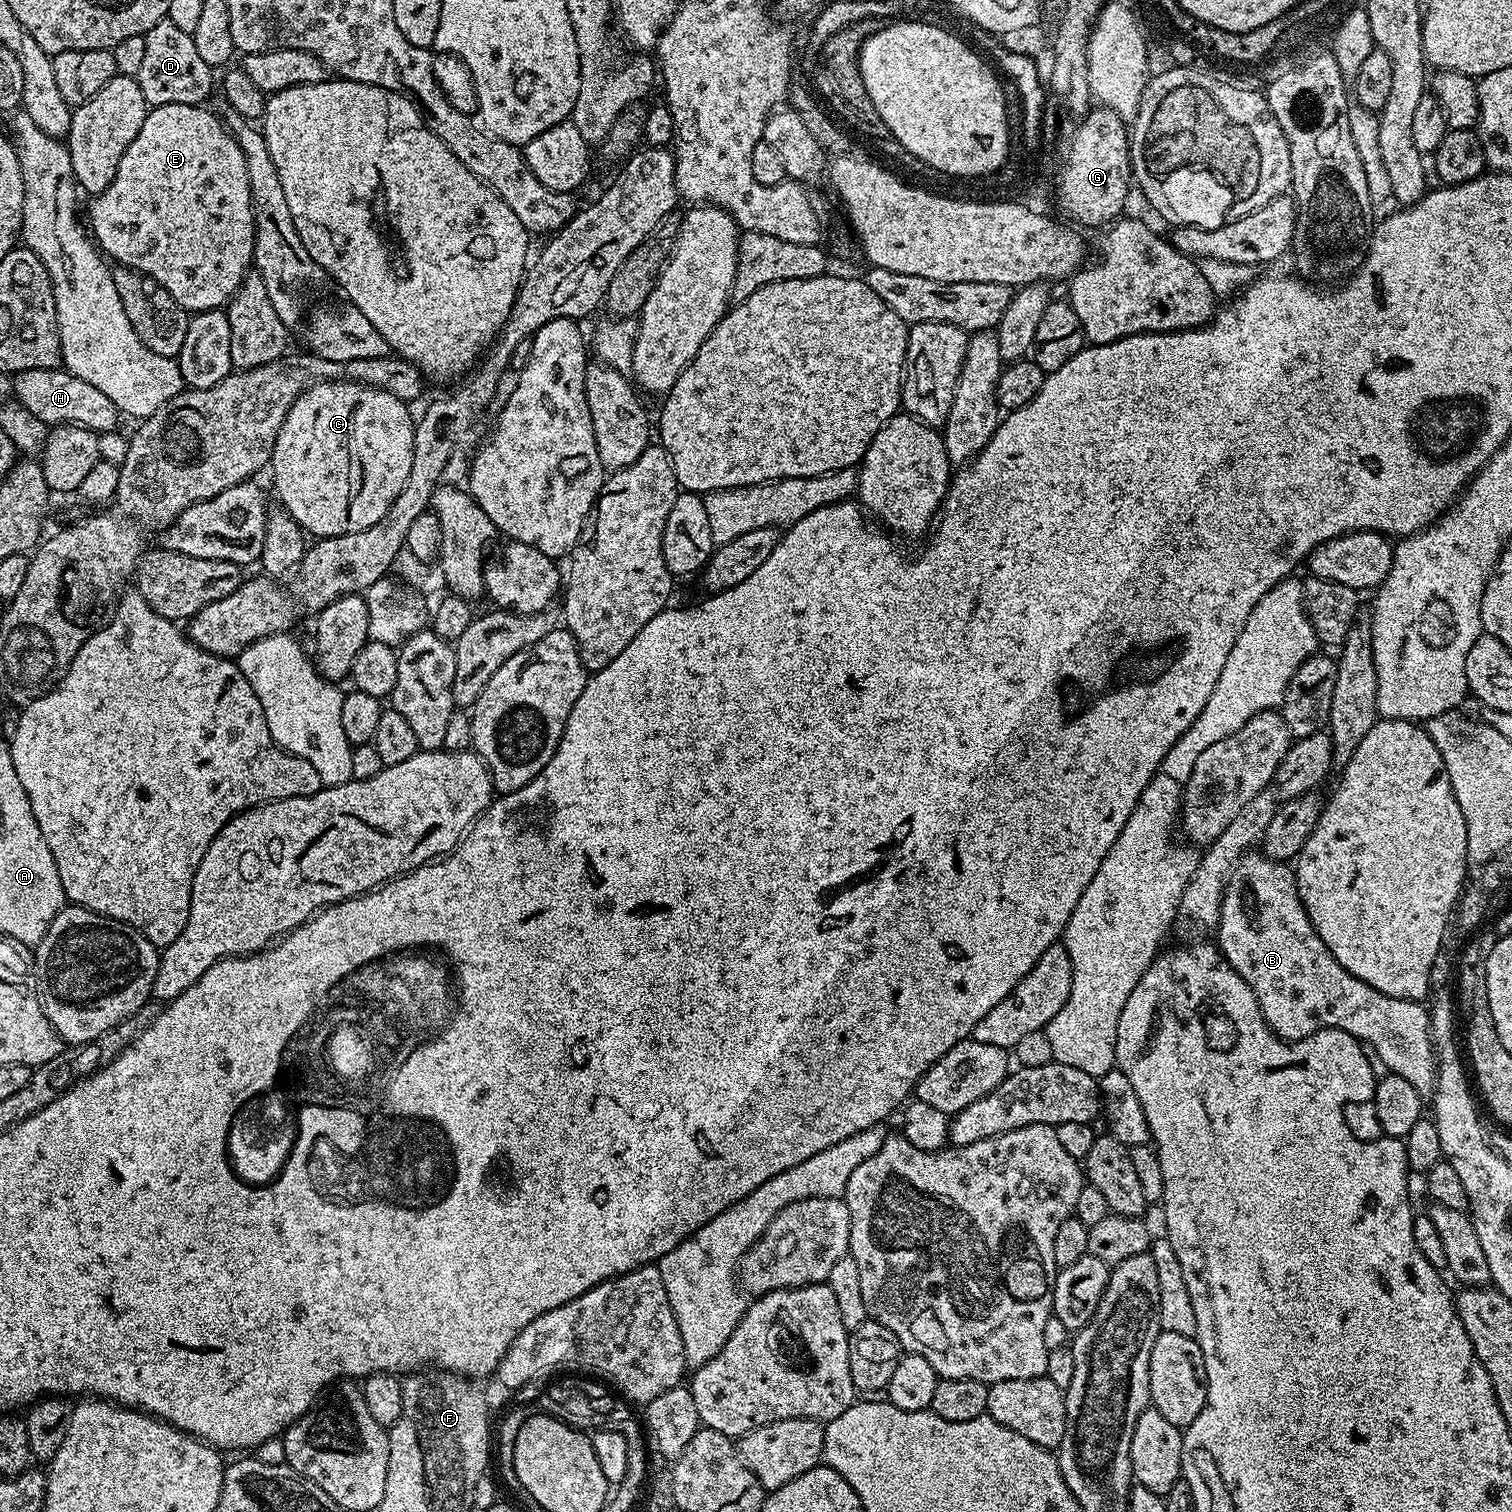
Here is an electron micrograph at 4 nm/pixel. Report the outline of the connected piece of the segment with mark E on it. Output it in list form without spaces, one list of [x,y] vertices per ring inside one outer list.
[[[198,104],[152,108],[142,122],[142,130],[138,130],[138,138],[126,146],[114,182],[91,201],[88,216],[86,212],[91,235],[109,261],[116,260],[112,262],[154,278],[189,314],[223,309],[249,275],[256,249],[246,158],[219,115],[206,109]]]

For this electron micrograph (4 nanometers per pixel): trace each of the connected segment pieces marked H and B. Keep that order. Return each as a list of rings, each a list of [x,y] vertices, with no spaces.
[[[35,368],[34,370],[22,370],[11,377],[14,399],[21,403],[26,410],[30,410],[35,417],[40,418],[47,426],[58,424],[81,424],[83,428],[89,428],[94,433],[117,431],[121,413],[106,398],[98,386],[94,386],[91,380],[83,380],[74,373],[59,368]]]
[[[1256,850],[1237,861],[1225,882],[1219,932],[1220,951],[1254,990],[1264,1021],[1275,1036],[1305,1040],[1323,1028],[1346,1030],[1378,1054],[1391,1075],[1406,1078],[1414,1090],[1428,1094],[1436,1087],[1429,1009],[1418,1000],[1390,998],[1341,966],[1318,938],[1300,901],[1296,873],[1287,863],[1270,860]]]

